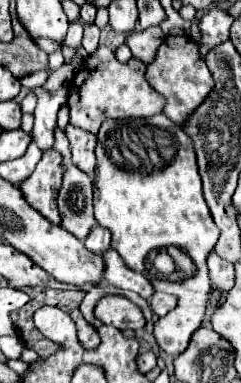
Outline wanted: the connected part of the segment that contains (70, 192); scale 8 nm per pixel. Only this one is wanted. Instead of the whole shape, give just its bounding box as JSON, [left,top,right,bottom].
[54,127,93,241]

